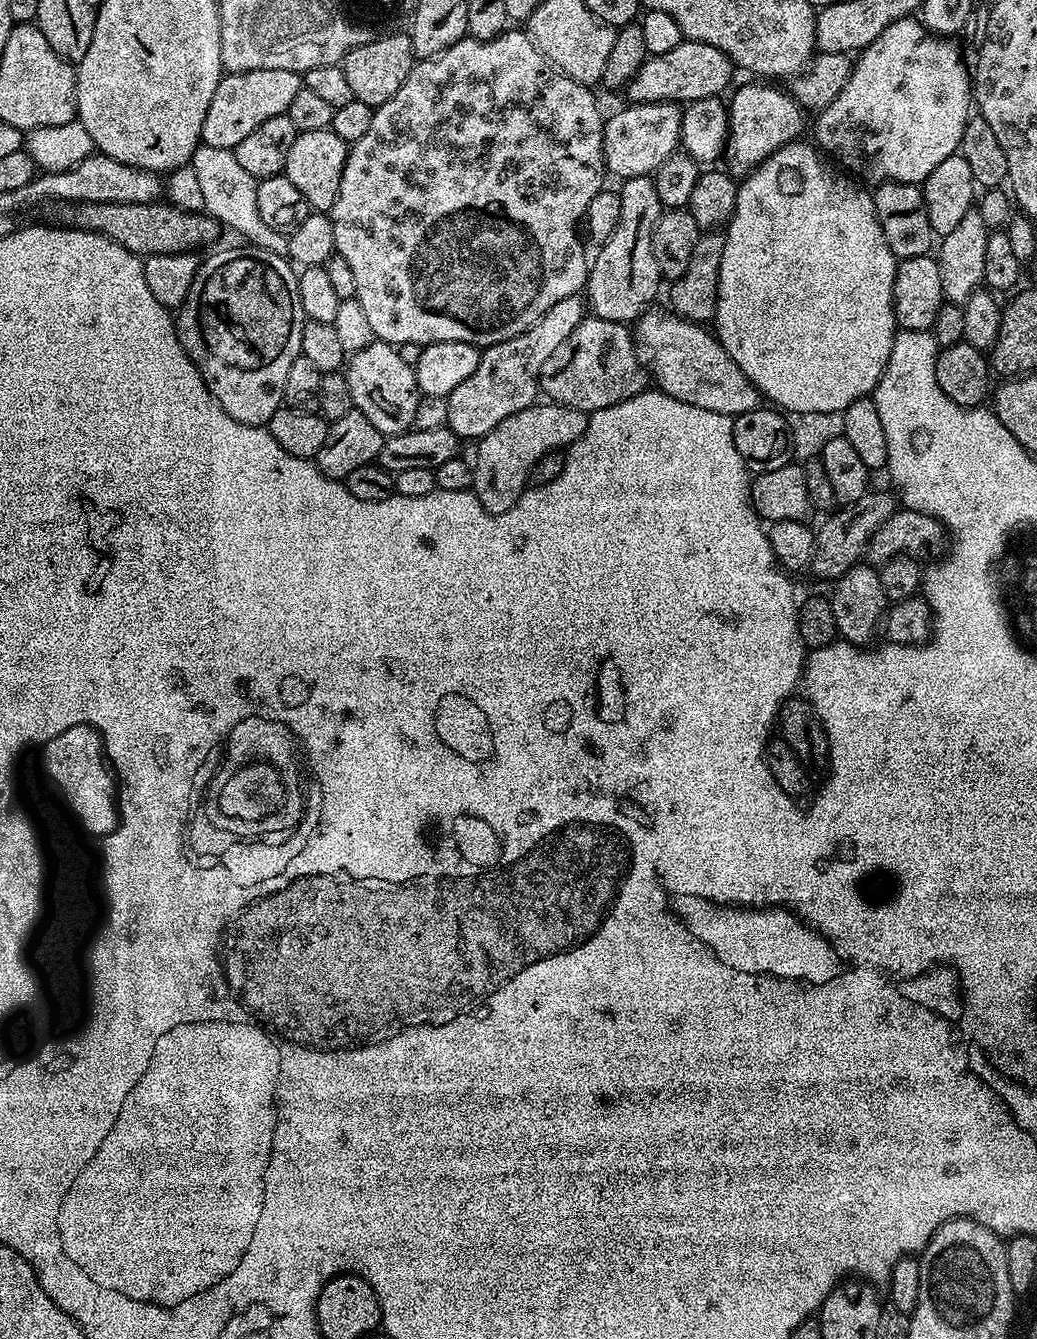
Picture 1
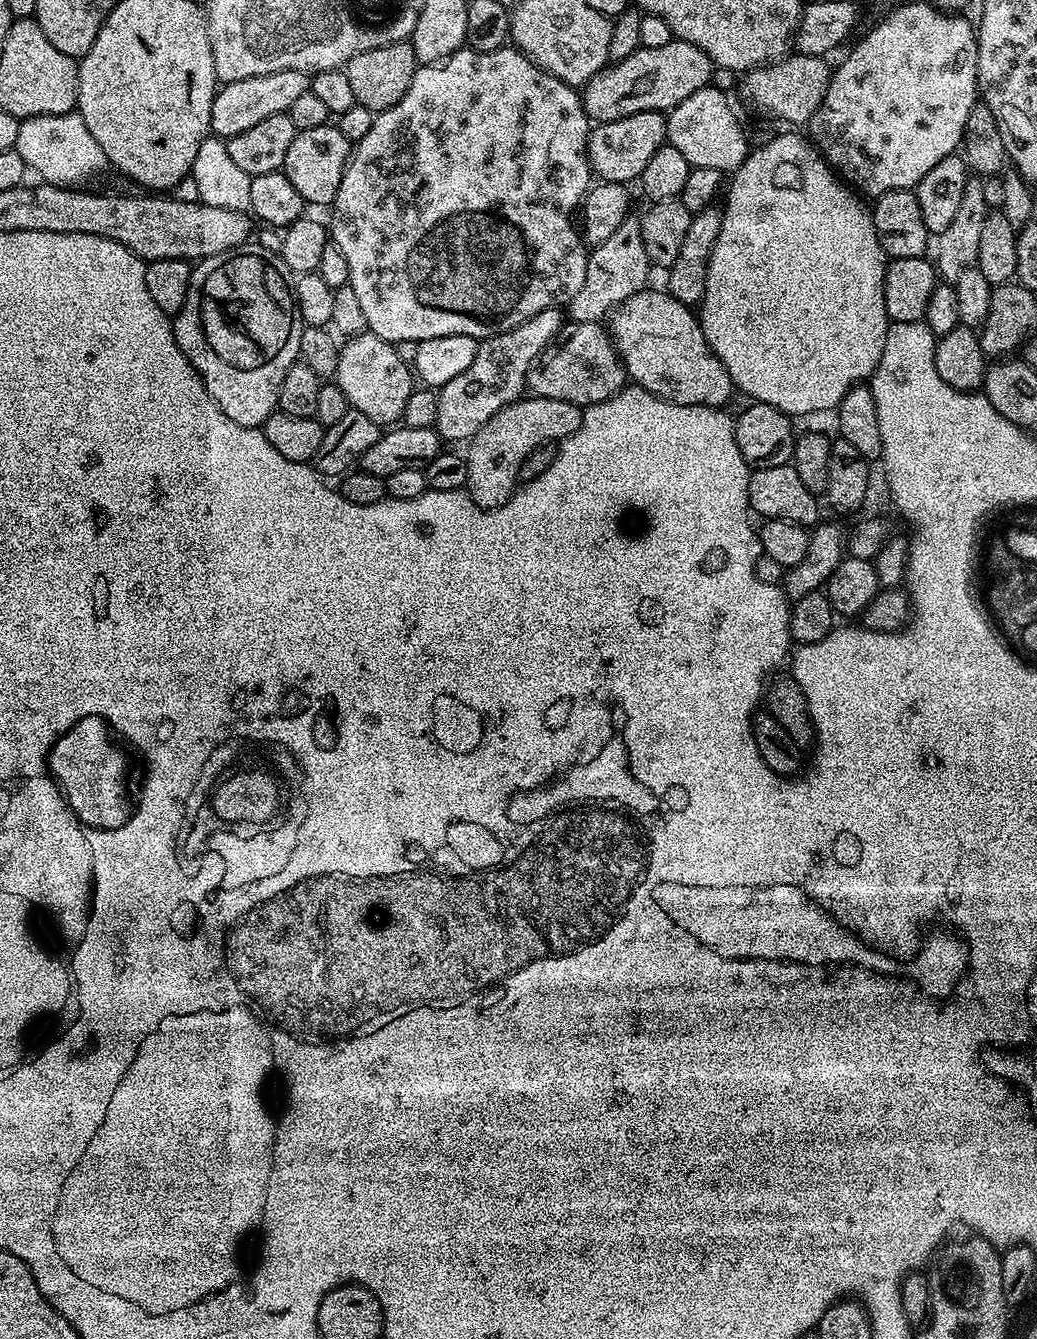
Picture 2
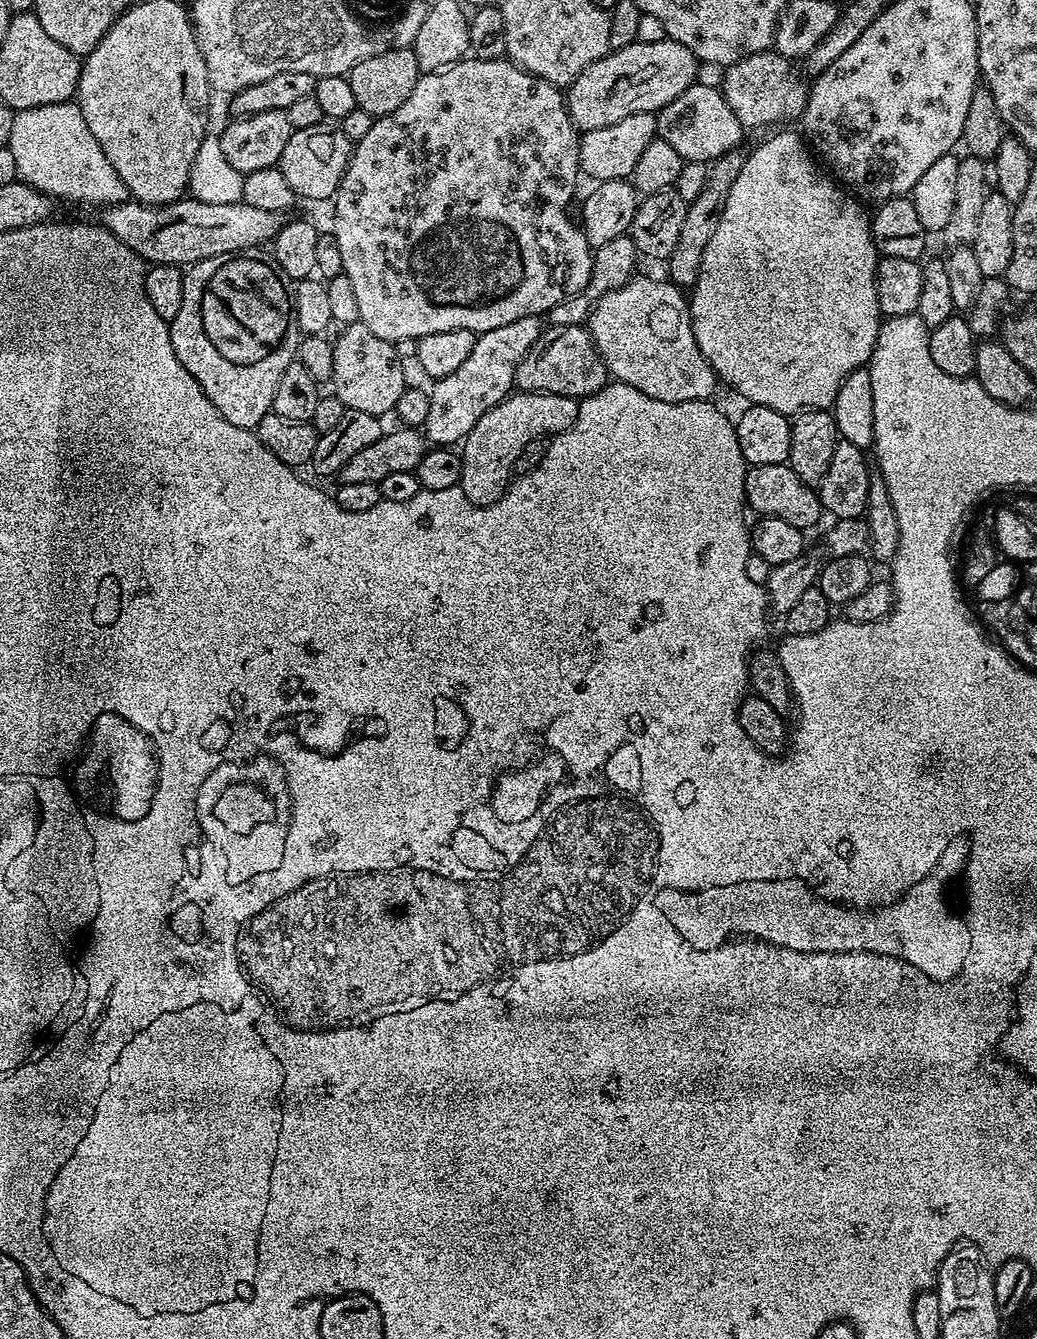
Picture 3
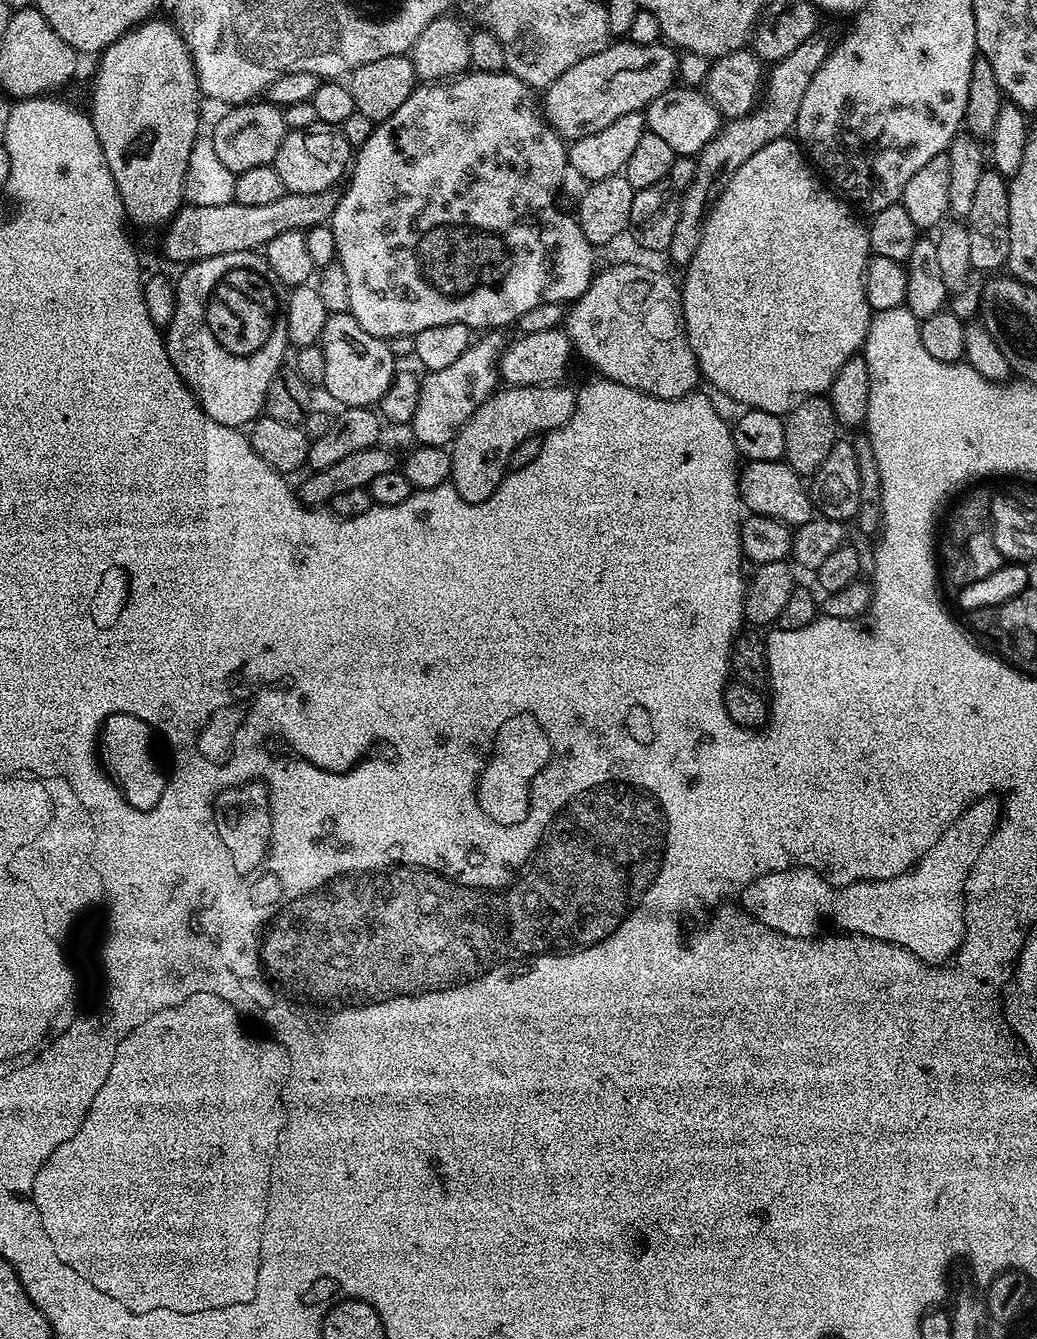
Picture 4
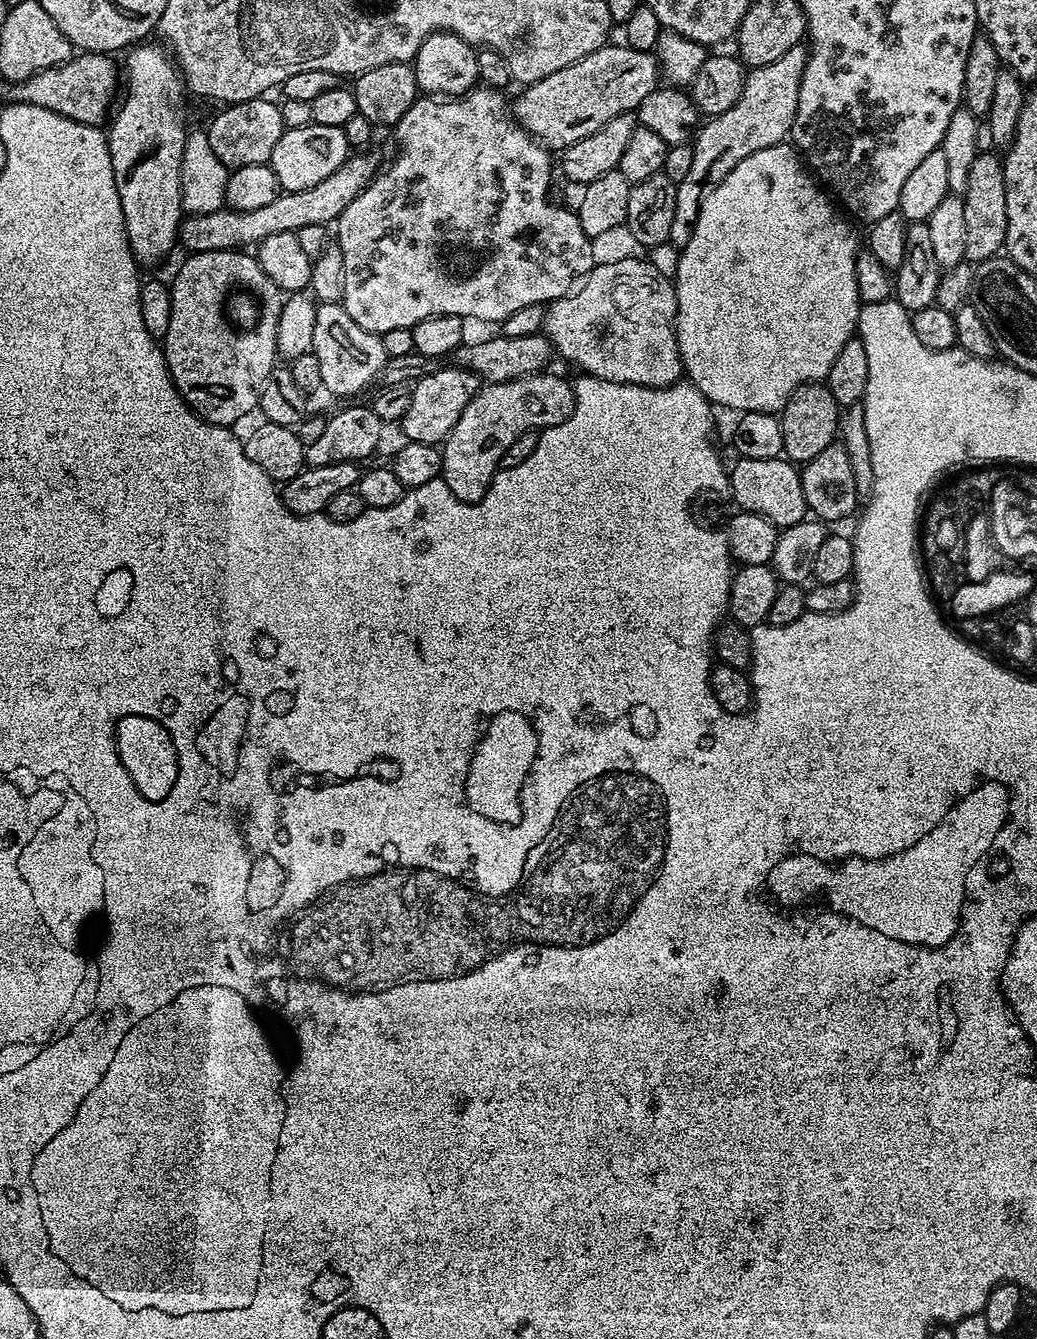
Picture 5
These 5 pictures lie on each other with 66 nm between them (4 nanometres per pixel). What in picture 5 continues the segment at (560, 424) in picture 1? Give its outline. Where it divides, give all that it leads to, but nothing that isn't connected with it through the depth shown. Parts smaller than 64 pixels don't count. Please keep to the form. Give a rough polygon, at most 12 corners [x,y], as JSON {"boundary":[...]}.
{"boundary":[[551,371],[485,383],[442,442],[450,494],[477,504],[514,438],[576,405]]}

